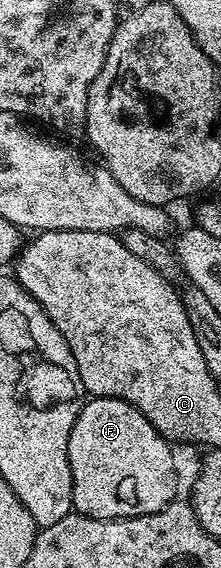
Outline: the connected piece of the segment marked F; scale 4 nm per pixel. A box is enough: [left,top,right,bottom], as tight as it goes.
[67,397,178,518]

